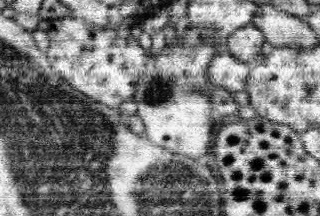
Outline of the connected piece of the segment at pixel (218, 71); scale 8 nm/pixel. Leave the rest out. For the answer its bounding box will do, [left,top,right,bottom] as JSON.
[208,53,255,91]

